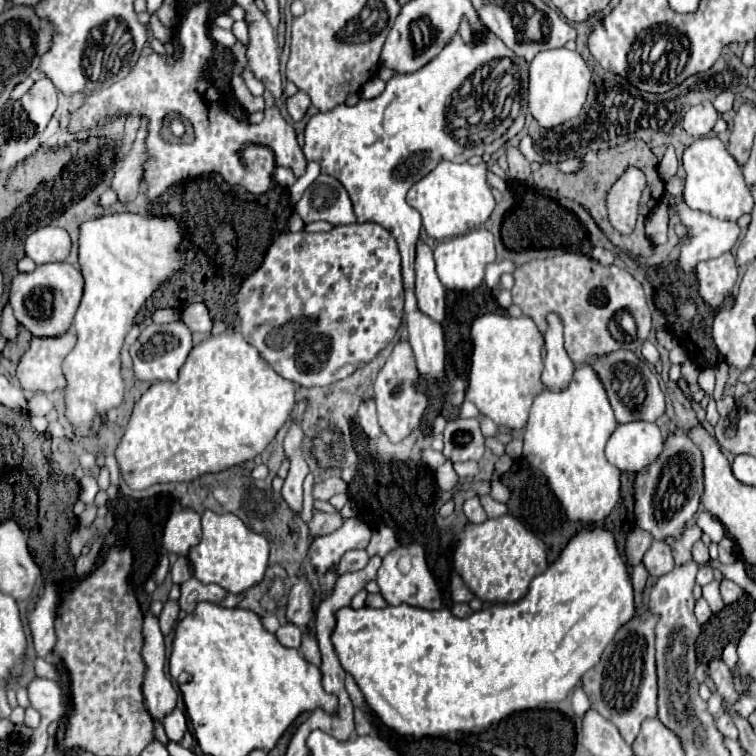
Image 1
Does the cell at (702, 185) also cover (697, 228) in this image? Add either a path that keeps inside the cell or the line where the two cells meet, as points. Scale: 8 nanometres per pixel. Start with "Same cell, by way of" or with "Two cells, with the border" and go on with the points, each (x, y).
Two cells, with the border (681, 198), (690, 208), (693, 208), (694, 210), (701, 210), (702, 212), (710, 213), (714, 218), (719, 218), (720, 220), (738, 221)

